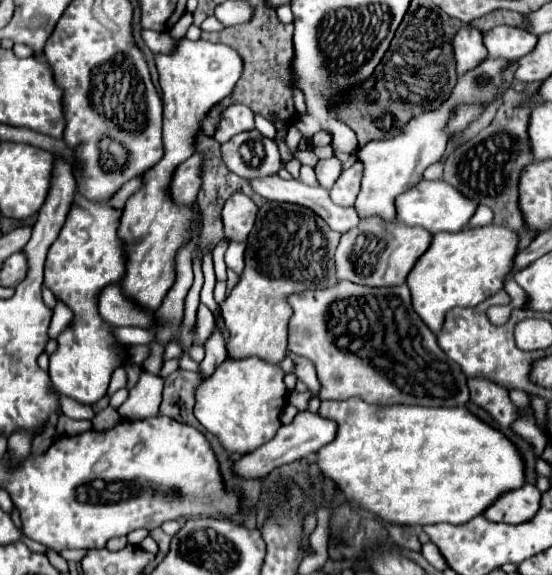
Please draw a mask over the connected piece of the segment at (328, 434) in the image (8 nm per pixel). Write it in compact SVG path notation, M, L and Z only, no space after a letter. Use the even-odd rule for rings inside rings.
M299 411L295 415L295 419L289 425L283 425L269 443L261 445L257 451L253 451L253 453L241 457L239 461L235 461L233 463L233 473L239 479L263 479L273 469L277 469L277 467L281 467L285 463L291 463L295 459L313 455L319 447L323 447L323 445L333 441L335 431L337 431L337 425L333 421L323 419L323 417L319 417L317 413L311 413L311 411Z

